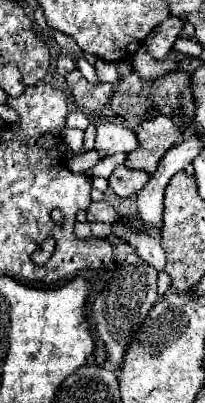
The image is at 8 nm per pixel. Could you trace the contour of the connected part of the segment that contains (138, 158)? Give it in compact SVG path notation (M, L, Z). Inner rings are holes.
M158 116L154 120L144 120L138 128L138 150L126 156L124 166L132 170L144 170L154 174L162 156L176 144L184 140L184 134L172 122L170 116Z

